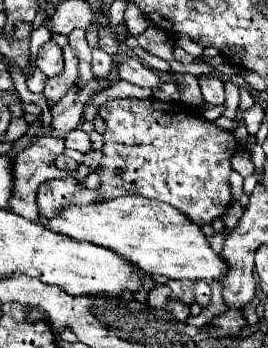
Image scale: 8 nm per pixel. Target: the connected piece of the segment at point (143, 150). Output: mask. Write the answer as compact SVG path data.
M111 99L101 105L99 115L107 123L107 131L103 135L105 157L101 165L83 179L83 185L87 189L99 191L103 199L139 195L169 203L199 227L205 223L213 223L213 219L221 217L227 211L227 205L231 203L231 157L237 151L233 131L221 129L215 123L201 119L199 115L189 115L189 111L181 105L163 103L157 99Z

